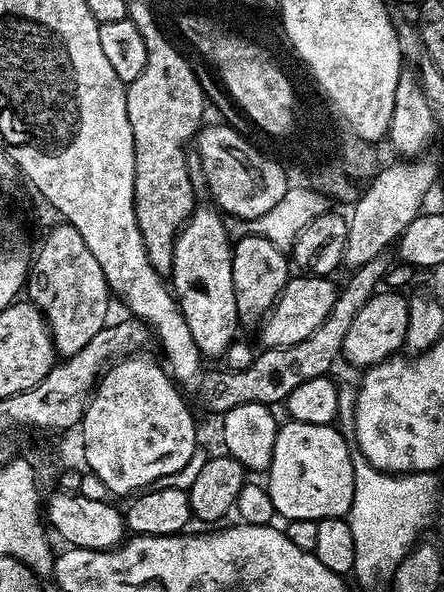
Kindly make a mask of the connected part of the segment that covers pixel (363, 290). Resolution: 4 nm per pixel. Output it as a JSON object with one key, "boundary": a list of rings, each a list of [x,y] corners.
{"boundary":[[[386,253],[379,257],[371,257],[359,268],[352,272],[353,275],[346,281],[337,292],[337,301],[331,307],[331,313],[307,341],[299,341],[299,345],[287,345],[286,347],[267,347],[260,353],[255,354],[254,360],[247,369],[242,371],[231,371],[220,369],[221,371],[206,370],[202,374],[199,384],[201,399],[216,413],[224,413],[235,409],[235,405],[247,405],[248,403],[268,403],[270,405],[284,404],[285,399],[303,381],[315,381],[315,377],[326,377],[333,367],[336,359],[342,358],[343,340],[347,337],[347,332],[351,330],[351,324],[355,322],[355,317],[359,309],[375,292],[382,286],[385,275],[389,268],[395,263],[394,256]]]}

